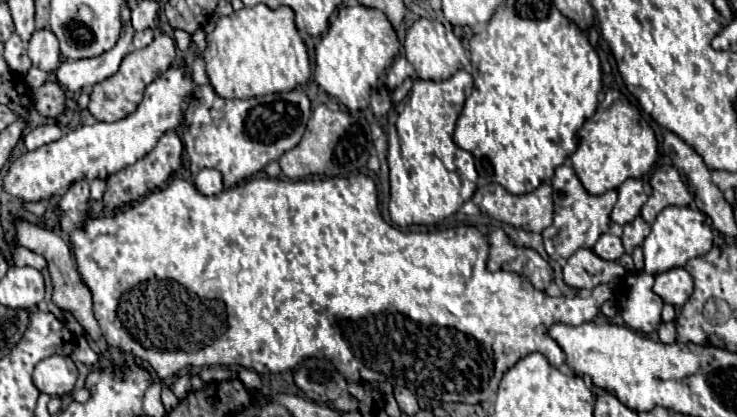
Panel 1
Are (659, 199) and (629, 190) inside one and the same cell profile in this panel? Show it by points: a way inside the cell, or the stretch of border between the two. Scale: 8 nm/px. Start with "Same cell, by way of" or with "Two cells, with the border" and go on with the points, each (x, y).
Two cells, with the border (640, 214), (642, 205), (648, 201), (648, 197), (652, 194), (652, 188), (647, 178)

